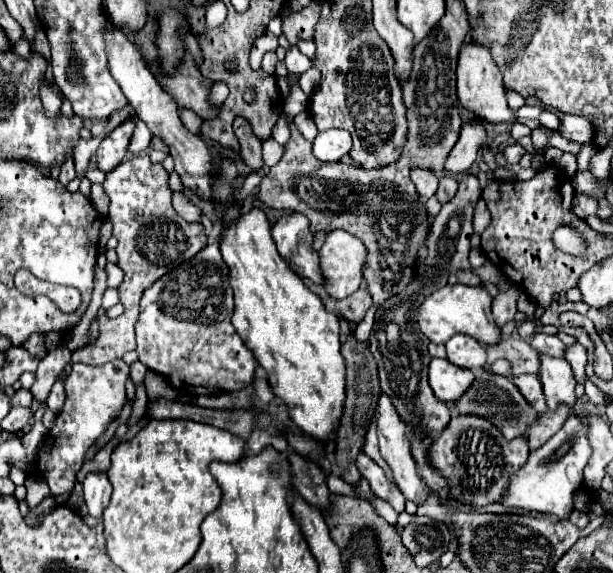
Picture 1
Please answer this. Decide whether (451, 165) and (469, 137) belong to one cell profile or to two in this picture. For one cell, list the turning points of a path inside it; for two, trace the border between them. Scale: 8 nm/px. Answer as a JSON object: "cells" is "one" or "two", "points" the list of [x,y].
{"cells":"one","points":[[464,158]]}

